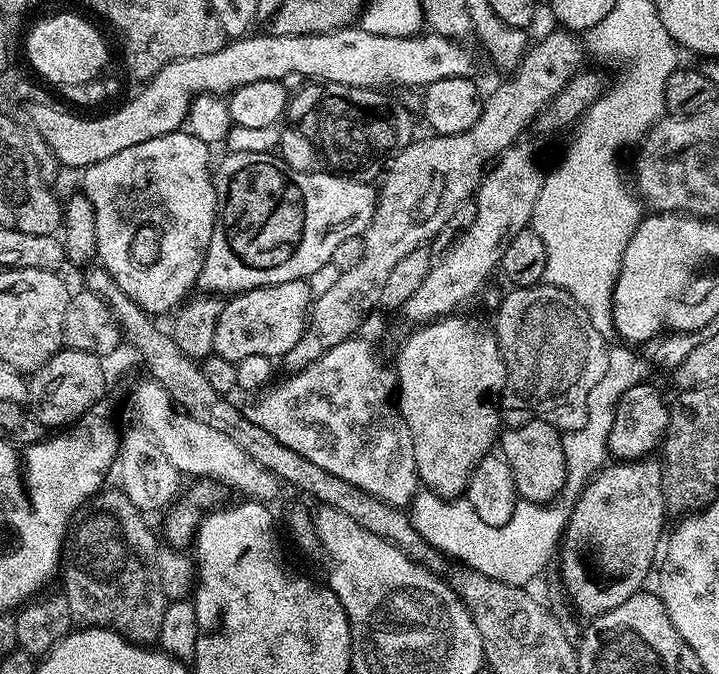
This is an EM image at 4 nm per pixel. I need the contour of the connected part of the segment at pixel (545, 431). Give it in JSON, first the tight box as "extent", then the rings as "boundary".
{"extent":[498,420,566,504],"boundary":[[[525,420],[525,424],[510,429],[508,433],[505,431],[499,437],[498,452],[514,474],[517,497],[520,500],[529,500],[531,504],[550,504],[564,489],[566,478],[566,454],[562,450],[562,433],[545,420]]]}

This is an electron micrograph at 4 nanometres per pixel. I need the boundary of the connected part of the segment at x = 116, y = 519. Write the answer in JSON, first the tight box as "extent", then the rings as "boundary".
{"extent":[59,486,166,646],"boundary":[[[108,486],[95,492],[70,518],[64,535],[64,547],[60,549],[59,571],[62,576],[64,572],[62,594],[77,625],[108,628],[134,644],[152,646],[160,638],[166,601],[162,594],[162,582],[158,582],[158,554],[162,548],[156,545],[156,536],[144,520],[147,520],[145,513],[136,508],[119,487]]]}

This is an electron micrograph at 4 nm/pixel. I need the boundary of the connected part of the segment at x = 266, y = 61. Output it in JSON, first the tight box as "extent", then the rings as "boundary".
{"extent":[28,26,472,170],"boundary":[[[349,26],[347,28],[337,28],[335,32],[319,32],[318,34],[298,34],[297,36],[274,36],[271,34],[265,34],[265,36],[255,36],[255,34],[249,34],[243,38],[232,38],[229,39],[222,46],[222,50],[214,50],[214,54],[198,54],[194,58],[182,58],[181,60],[175,60],[170,62],[162,70],[158,70],[158,74],[152,77],[151,81],[143,85],[144,88],[140,93],[137,94],[133,100],[125,102],[121,108],[116,108],[113,112],[108,112],[105,116],[96,116],[91,120],[88,114],[78,114],[82,116],[75,116],[75,111],[69,110],[67,107],[61,108],[59,103],[53,104],[52,106],[42,106],[33,104],[28,108],[28,116],[32,119],[32,125],[30,125],[31,131],[42,134],[42,138],[50,146],[50,150],[54,150],[57,160],[60,161],[61,165],[65,169],[77,168],[77,170],[83,170],[88,168],[94,162],[102,162],[102,158],[110,158],[110,154],[118,154],[118,150],[126,150],[126,146],[138,146],[138,142],[150,142],[150,138],[162,138],[166,134],[171,132],[181,131],[182,125],[187,121],[188,118],[188,107],[192,105],[192,98],[201,94],[211,94],[218,97],[223,97],[225,94],[231,94],[238,91],[242,86],[250,86],[250,82],[270,82],[271,80],[279,80],[281,82],[287,81],[287,76],[308,76],[309,81],[312,82],[323,82],[325,84],[341,84],[342,86],[350,86],[351,88],[375,88],[379,89],[380,84],[401,84],[404,88],[417,88],[417,90],[423,90],[428,87],[429,84],[438,82],[442,78],[454,78],[455,76],[466,76],[471,77],[472,73],[472,56],[464,49],[463,43],[455,40],[448,40],[444,36],[438,36],[435,34],[417,34],[414,36],[399,36],[398,38],[386,38],[385,36],[379,36],[378,34],[370,34],[366,30],[362,30],[359,26]]]}

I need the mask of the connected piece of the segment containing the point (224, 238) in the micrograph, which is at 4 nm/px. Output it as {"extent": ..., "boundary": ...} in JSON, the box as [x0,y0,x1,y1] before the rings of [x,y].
{"extent":[198,152,378,294],"boundary":[[[228,152],[225,157],[214,168],[216,225],[198,281],[205,293],[239,294],[291,280],[307,281],[314,270],[332,263],[334,250],[346,238],[360,236],[374,218],[378,192],[363,179],[345,178],[328,170],[290,170],[272,152]]]}

